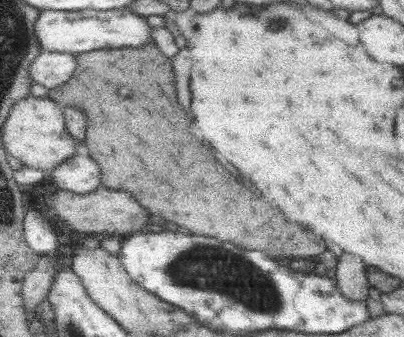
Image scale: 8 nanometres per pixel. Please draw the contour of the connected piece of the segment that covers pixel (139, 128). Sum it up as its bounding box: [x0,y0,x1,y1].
[47,41,326,258]

